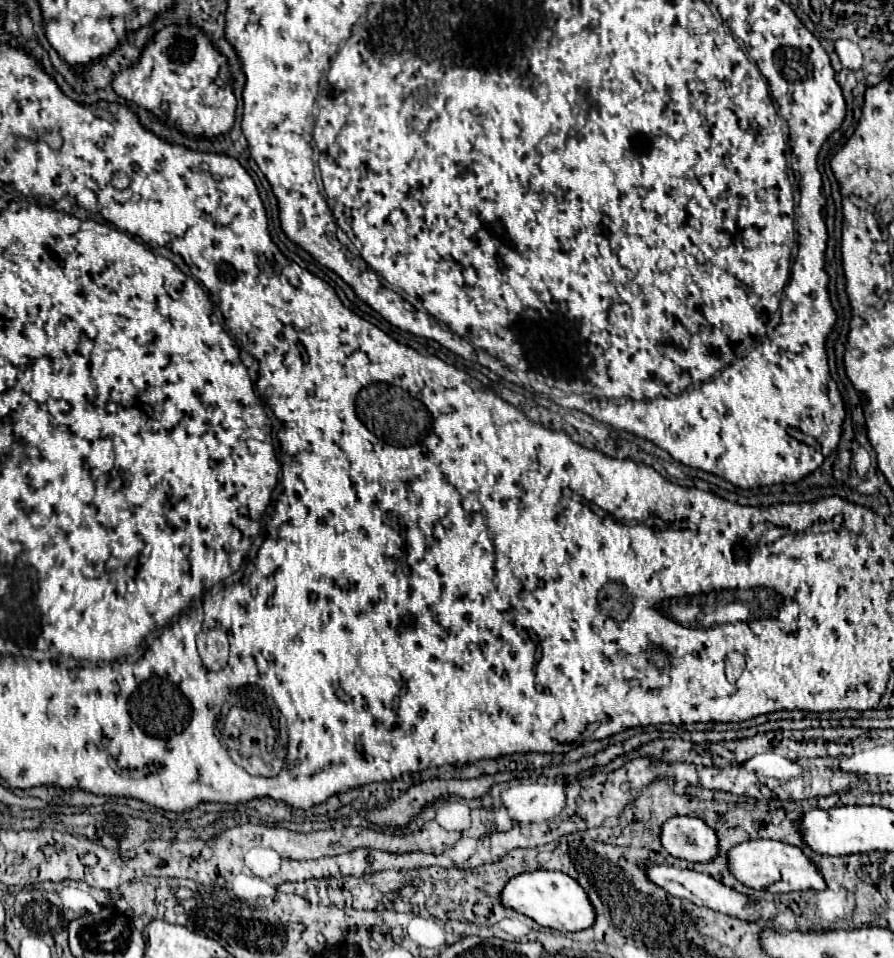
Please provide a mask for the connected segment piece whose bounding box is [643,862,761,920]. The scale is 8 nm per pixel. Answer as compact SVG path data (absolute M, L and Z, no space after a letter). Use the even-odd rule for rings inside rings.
M645 862L643 872L655 886L663 888L667 894L677 896L681 900L689 900L697 906L707 906L711 910L717 910L717 912L723 912L729 916L737 916L737 918L745 918L745 920L757 920L761 916L759 904L755 904L751 898L737 894L735 890L723 886L721 882L717 882L715 878L711 878L707 874L699 874L695 870L681 870L681 868L675 868L669 864L657 864L657 862Z

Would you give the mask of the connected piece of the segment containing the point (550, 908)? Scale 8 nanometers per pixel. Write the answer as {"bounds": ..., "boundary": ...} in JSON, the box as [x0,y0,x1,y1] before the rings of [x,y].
{"bounds":[501,870,593,930],"boundary":[[[535,870],[535,872],[523,872],[513,876],[505,888],[501,890],[501,904],[505,908],[513,908],[531,920],[535,920],[541,926],[553,928],[553,930],[583,930],[593,924],[593,906],[583,892],[583,888],[569,878],[563,872],[551,872],[551,870]]]}

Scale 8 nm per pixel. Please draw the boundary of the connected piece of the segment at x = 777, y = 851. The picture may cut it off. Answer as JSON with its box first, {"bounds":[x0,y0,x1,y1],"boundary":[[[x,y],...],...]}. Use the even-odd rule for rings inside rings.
{"bounds":[727,840,825,892],"boundary":[[[747,840],[733,846],[727,854],[727,870],[743,884],[753,890],[767,892],[793,892],[793,890],[823,890],[825,882],[817,868],[807,860],[807,856],[785,842],[777,840]]]}

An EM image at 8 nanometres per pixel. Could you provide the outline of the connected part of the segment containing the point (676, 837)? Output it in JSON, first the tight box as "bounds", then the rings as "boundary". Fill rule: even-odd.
{"bounds":[661,816,717,862],"boundary":[[[673,816],[661,826],[661,844],[675,856],[689,862],[707,862],[717,854],[715,832],[699,818]]]}

